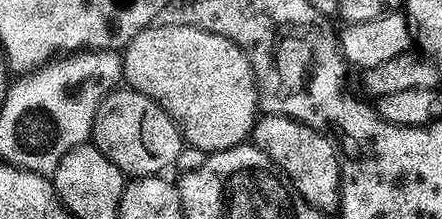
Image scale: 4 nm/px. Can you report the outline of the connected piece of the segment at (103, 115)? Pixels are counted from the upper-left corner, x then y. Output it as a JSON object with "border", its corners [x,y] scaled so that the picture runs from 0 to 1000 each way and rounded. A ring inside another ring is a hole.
{"border":[[[271,397],[235,452],[219,516],[206,639],[215,676],[226,680],[231,708],[240,708],[240,726],[249,726],[249,744],[258,744],[258,763],[274,772],[290,817],[378,795],[378,772],[387,776],[396,758],[403,708],[412,708],[421,671],[416,612],[407,603],[407,575],[398,566],[398,548],[344,443],[321,434],[296,397]]]}

